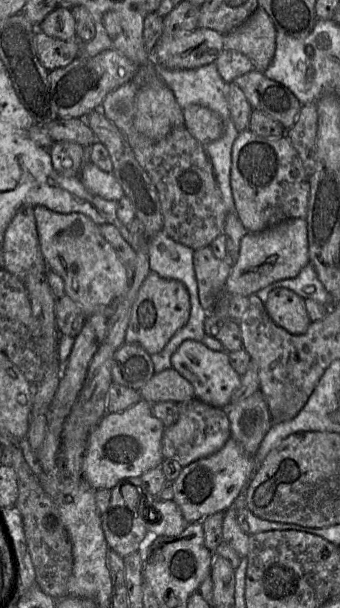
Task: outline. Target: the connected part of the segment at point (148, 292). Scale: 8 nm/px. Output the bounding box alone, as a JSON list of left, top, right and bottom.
[125,271,190,355]

